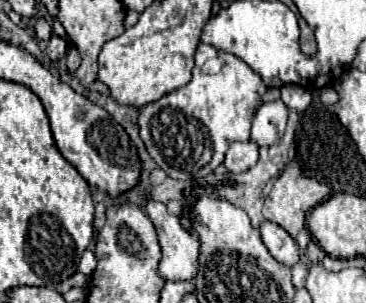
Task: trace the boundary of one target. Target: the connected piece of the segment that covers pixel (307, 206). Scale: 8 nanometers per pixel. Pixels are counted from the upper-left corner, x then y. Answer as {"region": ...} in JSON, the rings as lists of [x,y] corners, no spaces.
{"region":[[[291,164],[291,166],[275,180],[275,184],[273,184],[269,196],[265,198],[263,216],[265,216],[265,220],[275,222],[275,224],[279,224],[283,230],[287,230],[289,236],[297,242],[297,246],[299,246],[301,250],[305,250],[305,248],[307,248],[307,242],[311,240],[309,230],[307,230],[307,226],[305,226],[305,216],[307,216],[307,212],[309,212],[311,208],[317,206],[319,202],[323,202],[323,200],[329,196],[329,192],[331,192],[331,190],[329,190],[327,184],[321,184],[321,182],[317,182],[315,178],[303,178],[301,172],[299,172],[299,166],[297,166],[297,164]]]}

